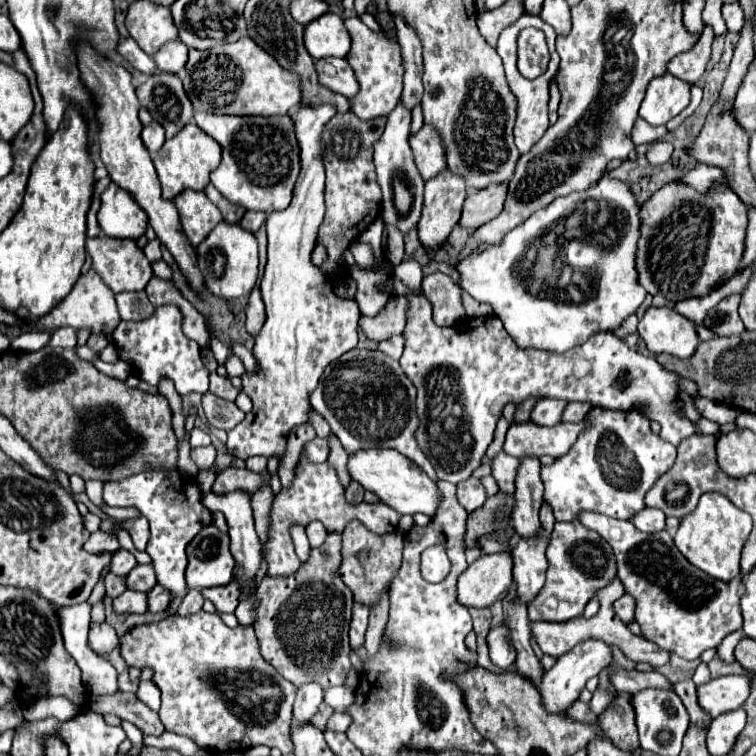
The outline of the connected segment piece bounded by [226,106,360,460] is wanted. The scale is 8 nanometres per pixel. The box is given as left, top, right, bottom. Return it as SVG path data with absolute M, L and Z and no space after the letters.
M302 106L298 114L294 116L296 124L296 138L300 144L300 178L294 188L294 196L288 208L274 212L266 220L268 228L268 264L264 270L264 278L260 282L262 290L262 300L266 304L266 322L262 330L256 334L256 344L254 344L254 356L260 364L258 374L246 372L242 376L242 390L250 396L254 402L254 408L246 418L228 432L228 452L246 460L248 456L272 456L272 454L282 454L286 448L286 434L296 426L306 422L306 414L310 410L310 394L318 386L318 380L324 372L324 368L338 360L342 354L348 350L356 348L358 342L358 318L360 310L358 304L352 298L340 298L334 294L332 282L324 280L320 270L312 264L310 254L316 246L316 234L318 226L324 218L324 166L322 166L322 156L320 156L320 132L322 126L336 114L334 106Z

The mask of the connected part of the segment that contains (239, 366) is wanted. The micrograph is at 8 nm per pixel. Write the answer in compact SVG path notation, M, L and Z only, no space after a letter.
M230 354L230 356L228 356L228 360L226 360L226 370L228 370L228 376L242 376L242 374L246 372L242 360L240 360L236 354Z

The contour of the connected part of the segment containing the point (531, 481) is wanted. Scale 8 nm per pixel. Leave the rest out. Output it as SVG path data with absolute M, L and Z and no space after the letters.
M524 456L516 472L516 492L512 506L512 526L518 534L536 534L540 520L538 510L542 504L542 480L540 480L540 460Z

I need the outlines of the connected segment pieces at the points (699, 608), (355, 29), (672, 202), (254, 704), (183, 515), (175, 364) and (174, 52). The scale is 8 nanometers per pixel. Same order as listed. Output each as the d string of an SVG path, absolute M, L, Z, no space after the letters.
M580 512L578 522L582 526L598 532L614 550L616 566L618 566L618 578L622 580L626 592L636 600L636 622L642 628L642 636L654 644L658 644L666 652L674 652L680 658L696 660L704 650L716 648L718 642L722 642L724 636L736 632L742 628L742 614L740 614L740 596L738 586L740 578L734 578L730 582L722 582L710 574L704 574L702 570L694 570L682 554L678 554L678 548L674 546L674 540L666 530L656 534L644 534L636 530L636 526L630 520L618 520L610 518L598 512Z
M356 16L346 18L344 26L352 40L346 60L352 66L356 80L360 84L358 94L354 98L350 98L350 112L362 120L388 116L390 110L394 110L398 106L400 96L402 96L402 78L404 78L402 48L398 46L398 42L394 38L386 36L382 30L370 30Z
M680 180L666 182L640 208L640 238L636 252L638 282L646 288L648 294L664 296L670 302L680 302L682 298L692 296L706 296L738 268L738 262L742 258L744 234L746 206L728 186L714 182L706 192L698 192L696 188L686 186Z
M204 610L186 618L176 614L174 618L136 626L120 638L120 650L128 666L150 666L154 670L154 682L158 682L162 692L162 724L168 732L188 736L210 752L242 752L250 746L266 744L288 754L286 694L292 684L262 658L252 626L228 628L218 614L208 614Z
M180 470L174 472L144 472L138 476L130 476L122 482L106 482L104 484L104 500L111 507L136 506L142 516L150 522L150 542L146 546L146 552L152 558L156 580L158 584L172 594L172 602L168 606L168 616L174 616L178 612L178 606L182 604L182 598L186 596L186 546L188 542L212 522L210 510L206 510L200 502L200 488L194 478L188 474L182 474Z
M174 304L158 306L158 310L140 322L120 322L114 330L114 344L118 348L120 360L128 362L140 380L156 386L160 378L170 378L176 384L178 394L188 392L208 392L208 372L202 366L201 348L198 342L182 334L182 312Z
M180 40L166 42L154 56L158 70L162 72L180 72L188 60L188 48Z

